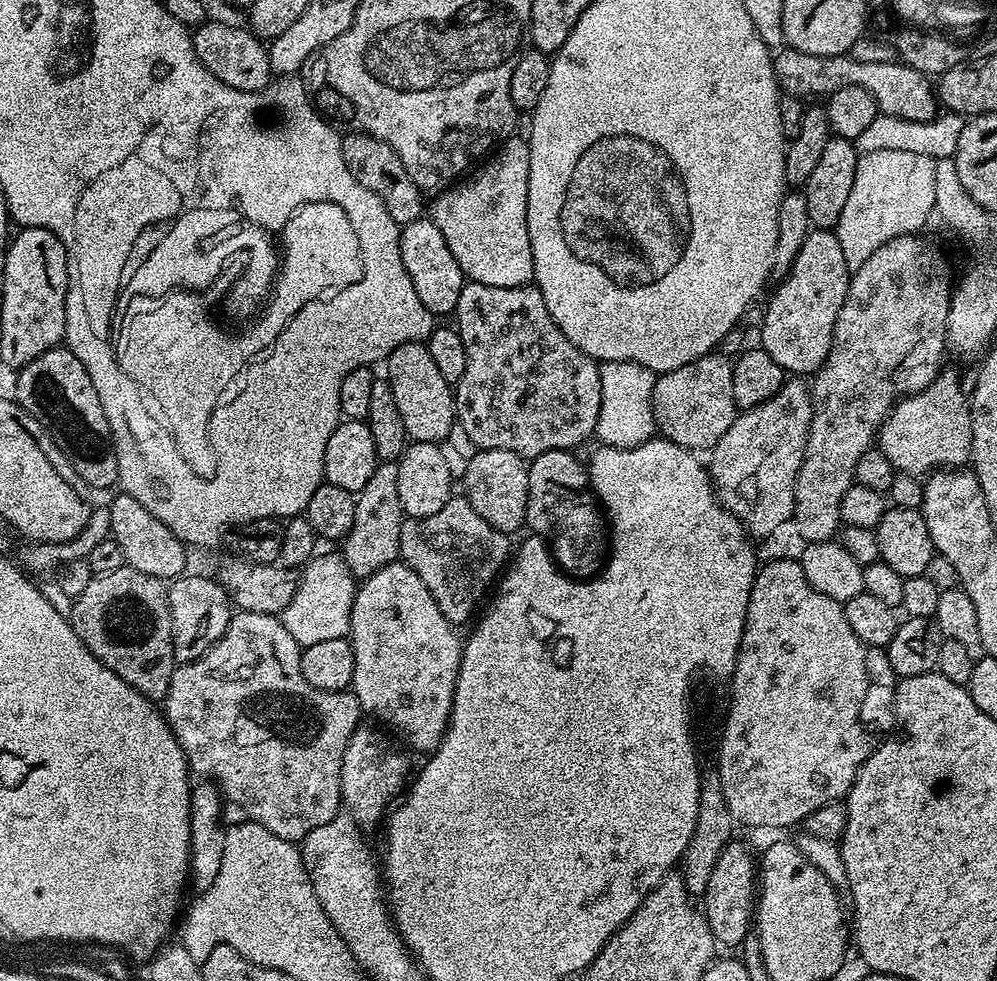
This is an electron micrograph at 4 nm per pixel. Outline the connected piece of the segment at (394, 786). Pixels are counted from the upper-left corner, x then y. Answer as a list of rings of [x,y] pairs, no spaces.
[[[379,727],[376,728],[356,728],[342,758],[340,799],[346,812],[353,816],[349,817],[361,829],[374,827],[380,819],[381,823],[410,780],[407,758],[379,732]]]

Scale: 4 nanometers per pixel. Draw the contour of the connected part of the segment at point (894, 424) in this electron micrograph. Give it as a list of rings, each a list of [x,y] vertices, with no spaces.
[[[945,367],[920,392],[896,404],[878,433],[878,447],[897,472],[923,477],[937,470],[952,470],[969,463],[972,454],[972,405],[962,392],[961,373]]]

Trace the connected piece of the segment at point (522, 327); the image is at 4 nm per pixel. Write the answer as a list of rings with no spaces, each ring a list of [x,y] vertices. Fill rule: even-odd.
[[[529,282],[522,286],[486,286],[485,284],[465,283],[462,294],[458,294],[458,306],[454,313],[454,327],[460,333],[462,346],[466,346],[466,374],[454,386],[456,398],[456,418],[470,441],[477,449],[497,448],[498,450],[514,450],[514,454],[525,458],[541,456],[550,450],[572,450],[577,444],[591,441],[596,431],[599,407],[602,406],[602,383],[599,381],[600,364],[587,356],[550,318],[550,310],[546,310],[546,298],[542,298],[540,289],[535,283]]]

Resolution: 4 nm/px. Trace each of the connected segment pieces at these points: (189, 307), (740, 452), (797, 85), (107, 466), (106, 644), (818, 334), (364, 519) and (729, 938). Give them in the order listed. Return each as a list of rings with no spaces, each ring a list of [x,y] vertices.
[[[334,202],[301,204],[286,222],[283,236],[284,248],[282,244],[276,282],[262,311],[245,332],[227,332],[208,313],[208,300],[201,303],[195,296],[180,295],[157,310],[144,310],[134,317],[125,315],[121,326],[124,336],[118,334],[115,341],[116,357],[122,370],[126,370],[141,392],[150,397],[159,419],[174,438],[174,446],[178,446],[178,454],[182,454],[182,462],[190,466],[192,475],[204,480],[211,480],[216,470],[208,423],[228,383],[236,375],[237,379],[249,362],[272,347],[298,310],[325,294],[357,284],[364,275],[358,234],[354,234],[346,210]]]
[[[788,378],[774,398],[753,408],[743,409],[730,430],[726,430],[726,434],[722,434],[722,438],[718,438],[716,445],[710,449],[712,461],[707,461],[706,467],[716,498],[726,511],[738,517],[753,537],[768,536],[778,531],[787,520],[789,523],[793,519],[796,511],[796,479],[802,466],[811,421],[812,393],[809,385],[803,379]]]
[[[784,46],[773,55],[772,69],[781,93],[789,96],[827,98],[845,86],[862,86],[862,90],[870,90],[877,109],[888,116],[922,123],[934,120],[938,116],[937,89],[933,81],[918,70],[895,59],[890,62],[858,62],[851,54],[843,56],[802,54],[798,50]]]
[[[61,346],[46,350],[46,354],[24,365],[15,376],[16,403],[43,426],[46,434],[50,434],[58,450],[62,450],[70,466],[74,466],[78,478],[82,478],[82,482],[92,490],[115,485],[118,481],[118,458],[102,402],[98,402],[94,382],[90,382],[90,374],[86,374],[86,366],[74,358],[70,349]]]
[[[124,567],[110,574],[93,576],[90,586],[82,590],[72,601],[70,619],[72,629],[82,638],[82,642],[122,682],[126,682],[138,694],[153,702],[162,702],[170,690],[172,671],[176,669],[176,659],[172,657],[172,619],[170,618],[170,602],[168,601],[168,584],[154,578],[150,574],[142,574],[142,570]]]
[[[812,230],[809,231],[806,242],[802,242],[802,250],[798,250],[798,254],[794,258],[792,267],[788,269],[784,280],[776,288],[776,297],[768,304],[768,309],[764,312],[764,321],[760,324],[760,340],[758,340],[759,347],[766,350],[766,354],[770,354],[770,358],[774,358],[774,362],[778,362],[778,366],[782,366],[785,373],[795,374],[800,378],[808,378],[823,366],[826,358],[832,349],[832,335],[834,334],[834,322],[838,318],[838,310],[842,310],[842,302],[848,296],[848,281],[850,279],[850,269],[846,262],[846,254],[842,254],[842,246],[838,246],[838,238],[835,231],[832,230]]]
[[[395,462],[377,463],[374,474],[370,474],[370,482],[362,486],[362,490],[356,496],[354,506],[354,526],[350,534],[345,536],[342,541],[344,547],[343,567],[352,572],[353,577],[367,578],[378,570],[382,570],[387,564],[397,563],[400,554],[400,531],[405,522],[402,502],[398,502],[398,466]]]
[[[739,842],[727,844],[710,870],[710,882],[702,897],[704,919],[708,921],[717,945],[739,949],[754,928],[754,895],[757,893],[754,877],[754,856]]]

